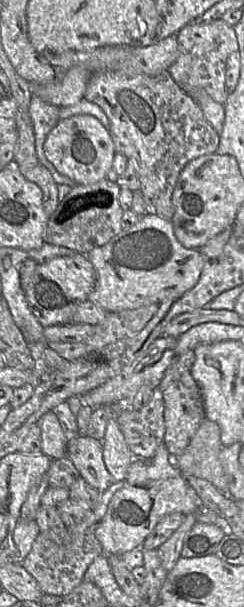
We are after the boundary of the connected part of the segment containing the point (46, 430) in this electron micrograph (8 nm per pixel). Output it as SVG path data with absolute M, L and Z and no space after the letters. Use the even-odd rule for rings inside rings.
M49 410L36 423L41 429L41 452L52 460L64 457L68 440L55 413Z

